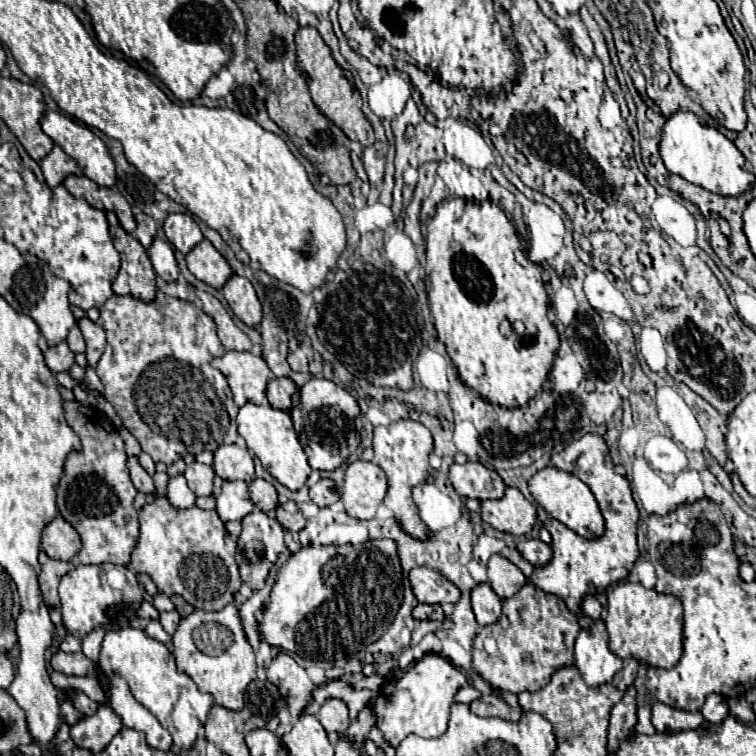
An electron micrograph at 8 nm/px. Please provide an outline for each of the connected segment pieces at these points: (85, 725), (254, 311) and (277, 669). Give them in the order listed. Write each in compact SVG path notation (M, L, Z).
M100 705L98 713L92 717L84 717L80 723L76 723L70 729L70 735L78 747L100 753L120 729L122 723L114 715L114 711L110 711L108 705Z
M232 275L222 287L222 295L240 321L244 321L250 327L260 325L262 305L260 305L260 299L258 299L252 283L246 277Z
M278 653L272 663L266 667L268 681L278 685L282 695L286 697L286 707L294 715L302 715L302 709L310 701L310 693L314 683L306 675L306 671L286 653Z

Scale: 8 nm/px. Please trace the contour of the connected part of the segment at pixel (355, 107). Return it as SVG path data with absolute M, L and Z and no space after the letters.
M302 27L296 33L296 53L298 53L298 61L302 71L308 75L308 85L310 85L310 93L314 99L314 105L332 121L336 123L350 141L358 141L364 147L368 147L370 143L374 143L374 131L370 121L364 117L362 113L362 97L358 93L358 89L354 87L354 83L344 75L344 69L338 67L338 63L334 61L330 47L324 43L324 39L320 37L320 33L314 27Z

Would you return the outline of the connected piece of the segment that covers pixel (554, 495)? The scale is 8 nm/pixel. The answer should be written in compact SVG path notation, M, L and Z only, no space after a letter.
M544 467L542 471L532 475L528 487L530 487L534 501L538 505L542 505L550 517L558 519L560 523L564 523L566 527L570 527L572 531L576 531L582 537L602 535L604 519L602 519L602 513L598 509L598 503L596 503L592 491L588 489L588 485L584 485L576 475L560 471L556 467Z

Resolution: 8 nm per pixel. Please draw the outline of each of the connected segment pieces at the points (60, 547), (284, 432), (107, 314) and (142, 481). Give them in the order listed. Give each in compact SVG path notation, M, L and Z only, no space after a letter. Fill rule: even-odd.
M60 515L54 521L50 521L42 531L42 549L52 559L70 561L72 557L78 555L80 547L82 547L82 541L78 531Z
M246 403L246 405L240 407L236 423L238 423L238 433L246 441L248 449L254 451L254 455L258 455L262 467L274 479L278 479L282 485L286 485L292 491L300 489L306 483L312 469L310 469L308 457L306 457L306 453L304 453L304 449L298 441L298 435L294 431L294 425L292 425L292 419L290 419L288 411L272 409L270 405Z
M156 293L156 299L144 303L132 295L112 295L100 307L100 325L106 331L106 351L96 365L96 373L104 385L104 397L114 405L124 427L140 441L156 463L174 463L184 455L216 451L224 443L234 443L238 433L228 415L230 387L218 369L210 365L214 357L224 355L224 347L216 335L216 323L194 303Z
M128 457L128 469L130 469L130 479L134 483L134 487L142 493L156 493L154 489L154 481L152 477L142 469L138 457Z

